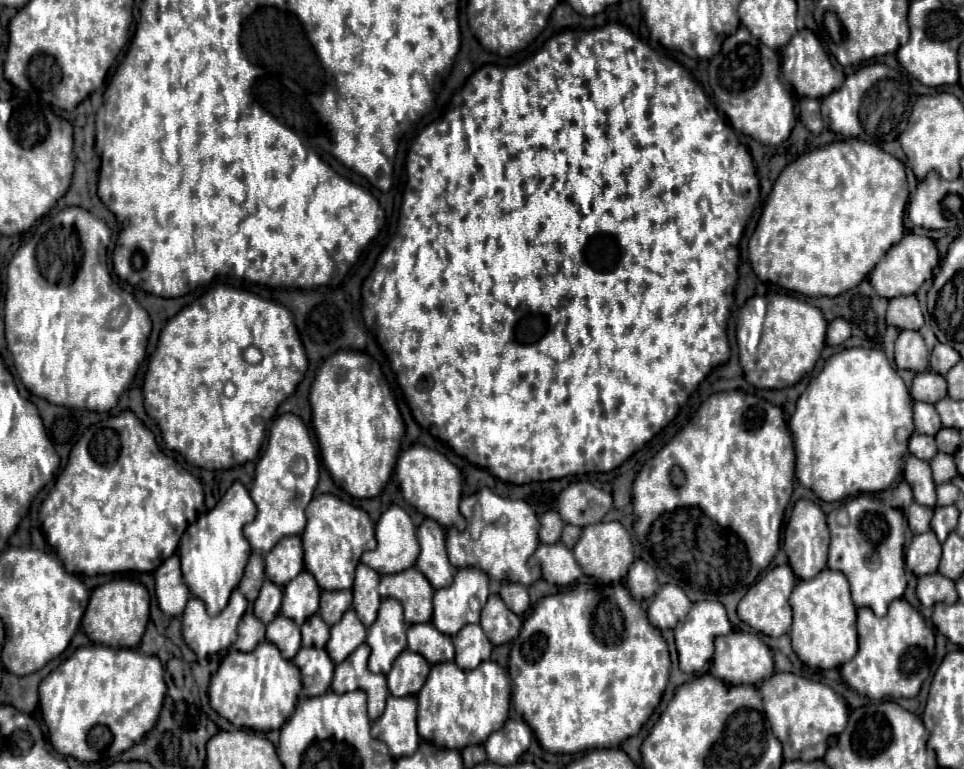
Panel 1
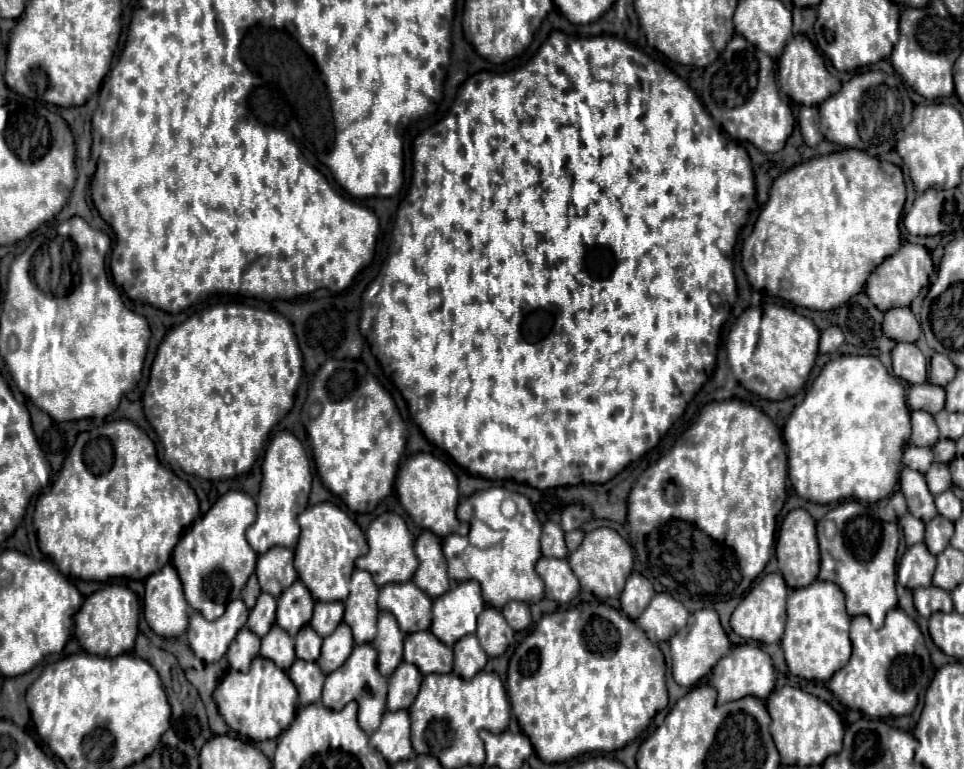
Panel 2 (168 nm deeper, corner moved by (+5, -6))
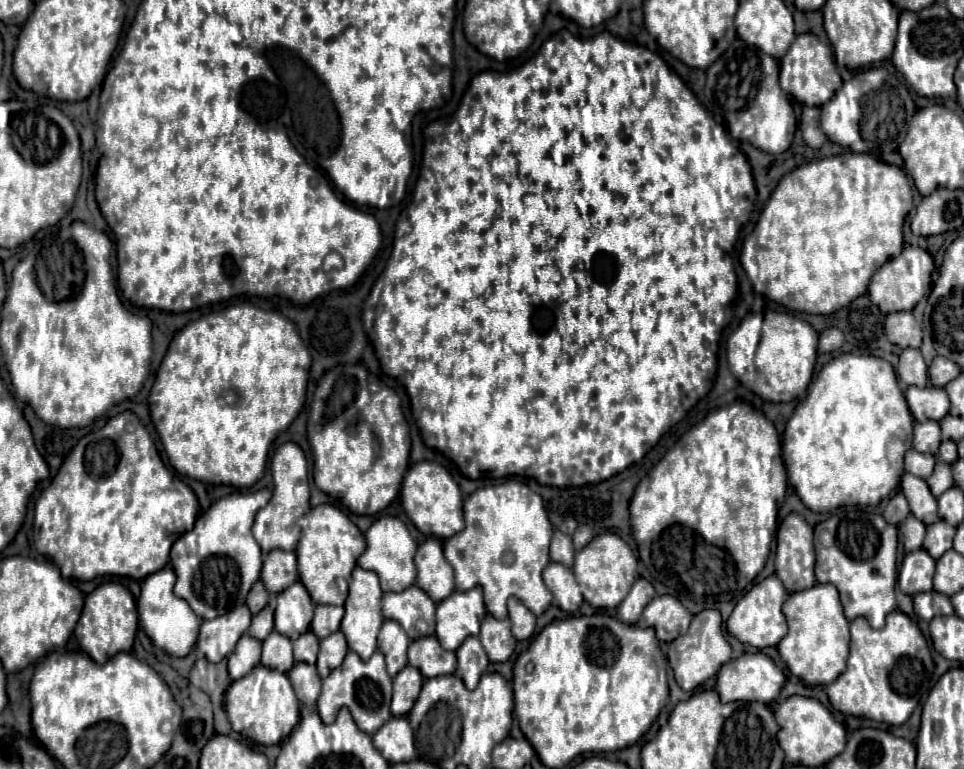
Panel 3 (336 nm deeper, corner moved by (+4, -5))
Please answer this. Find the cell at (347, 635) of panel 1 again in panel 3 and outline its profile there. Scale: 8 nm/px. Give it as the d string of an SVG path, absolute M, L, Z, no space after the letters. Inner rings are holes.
M341 631L325 637L319 647L319 657L317 657L317 669L319 675L325 679L333 669L337 669L343 663L343 657L347 655L347 639Z

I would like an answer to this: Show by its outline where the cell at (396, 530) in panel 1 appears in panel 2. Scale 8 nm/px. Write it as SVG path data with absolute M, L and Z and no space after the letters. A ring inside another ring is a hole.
M386 512L382 516L378 516L370 524L370 528L366 532L366 538L368 538L368 548L370 550L368 550L366 556L358 558L356 568L370 572L378 588L382 588L384 584L390 584L390 582L408 582L408 580L412 580L414 570L418 568L418 558L414 558L414 540L412 540L404 520L398 514Z

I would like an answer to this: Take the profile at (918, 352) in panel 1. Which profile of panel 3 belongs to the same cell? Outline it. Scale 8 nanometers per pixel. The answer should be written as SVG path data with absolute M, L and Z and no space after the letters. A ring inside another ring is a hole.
M903 349L899 355L897 375L905 385L927 385L927 365L919 349Z

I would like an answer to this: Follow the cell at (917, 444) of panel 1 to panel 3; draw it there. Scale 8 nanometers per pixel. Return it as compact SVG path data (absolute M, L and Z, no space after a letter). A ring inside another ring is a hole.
M909 449L905 453L905 471L915 473L917 477L927 479L933 473L935 467L935 457L931 453L919 453L915 449Z

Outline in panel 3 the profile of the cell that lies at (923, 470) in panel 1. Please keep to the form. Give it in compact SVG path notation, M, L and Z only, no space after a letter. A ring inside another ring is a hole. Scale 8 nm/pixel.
M905 473L903 479L901 479L901 491L909 501L911 513L915 517L919 517L919 521L929 525L929 523L935 523L939 519L939 515L937 515L937 499L933 497L929 485L921 477Z

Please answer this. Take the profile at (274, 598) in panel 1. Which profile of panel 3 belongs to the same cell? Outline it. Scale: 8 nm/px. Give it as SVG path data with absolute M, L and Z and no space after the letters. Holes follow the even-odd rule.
M265 605L257 615L253 615L251 627L249 627L249 635L263 641L269 633L273 631L273 607Z

